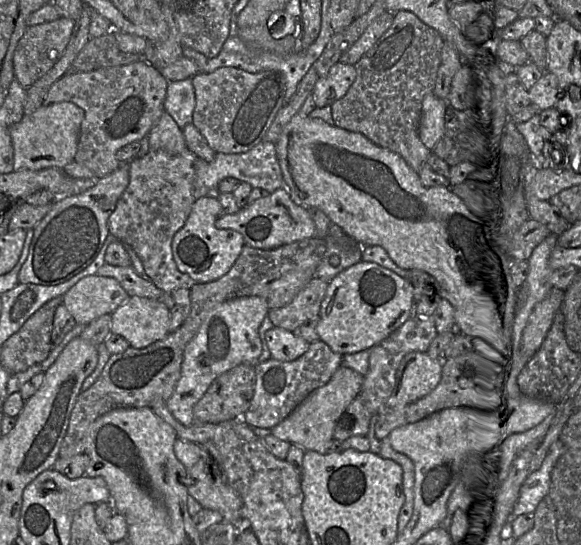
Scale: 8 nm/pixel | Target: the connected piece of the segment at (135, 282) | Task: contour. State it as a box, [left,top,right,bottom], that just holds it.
[96,263,165,301]

